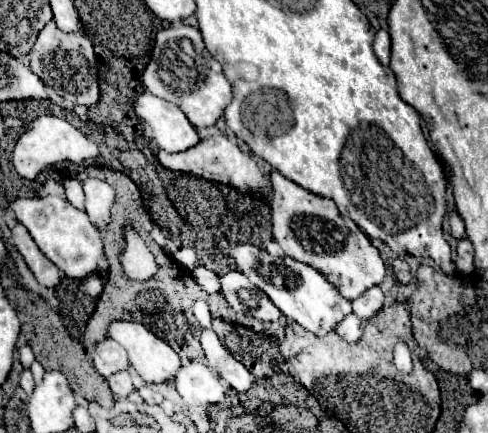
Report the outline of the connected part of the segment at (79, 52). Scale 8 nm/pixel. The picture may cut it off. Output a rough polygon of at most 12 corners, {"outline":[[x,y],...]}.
{"outline":[[50,21],[30,69],[60,97],[90,107],[98,69],[86,35]]}

